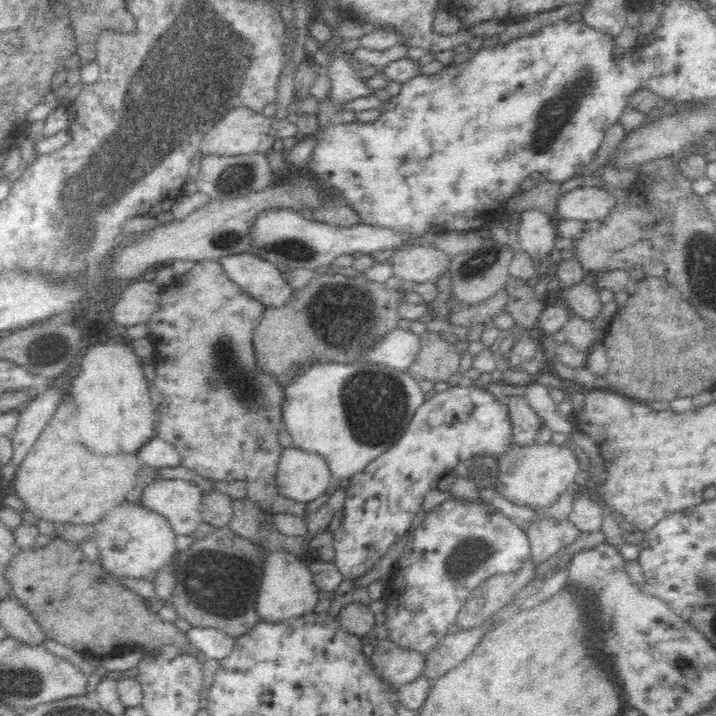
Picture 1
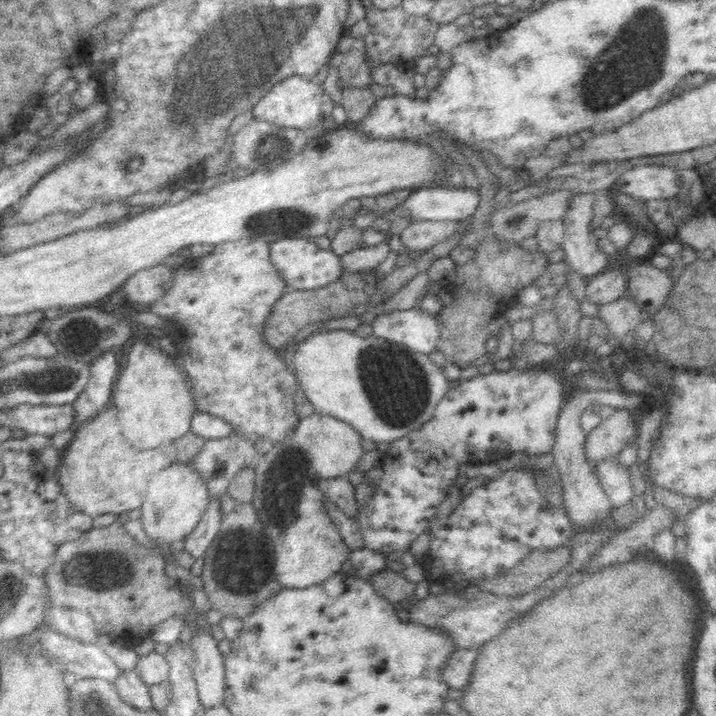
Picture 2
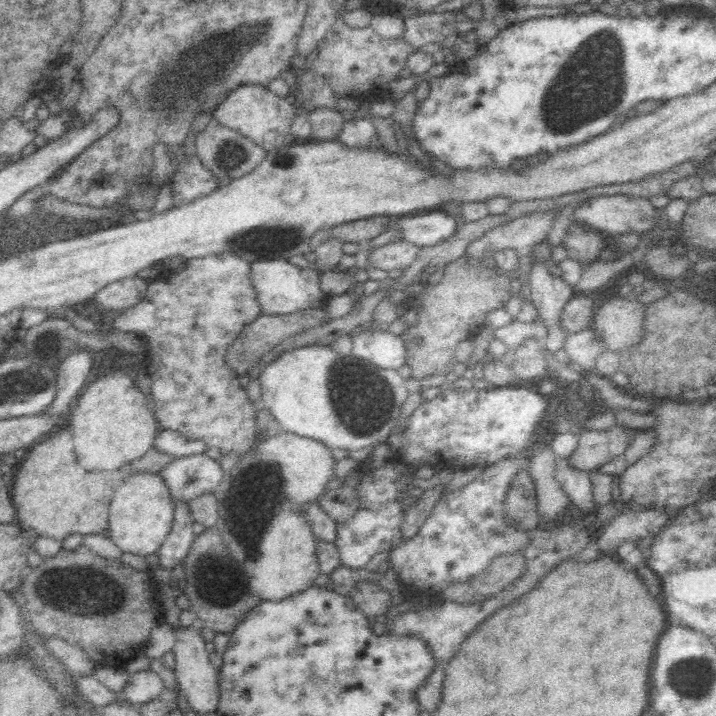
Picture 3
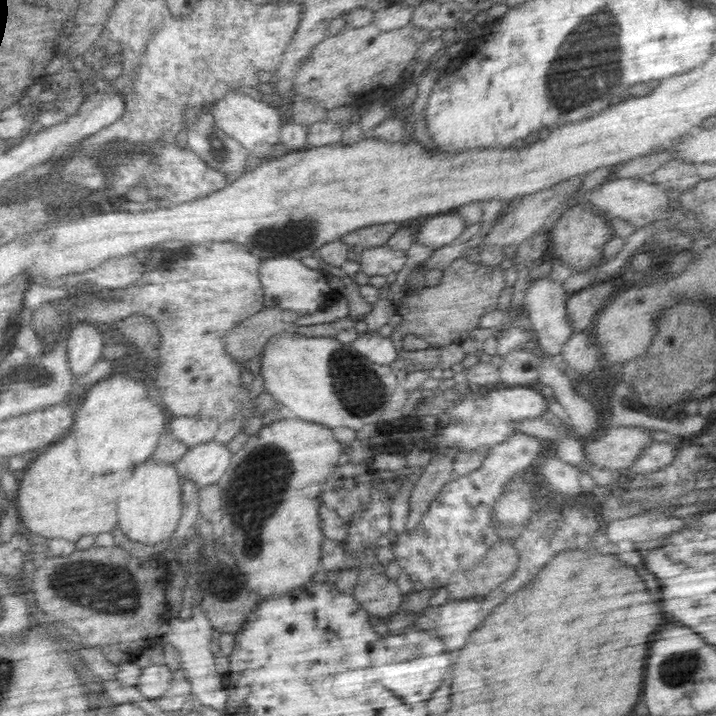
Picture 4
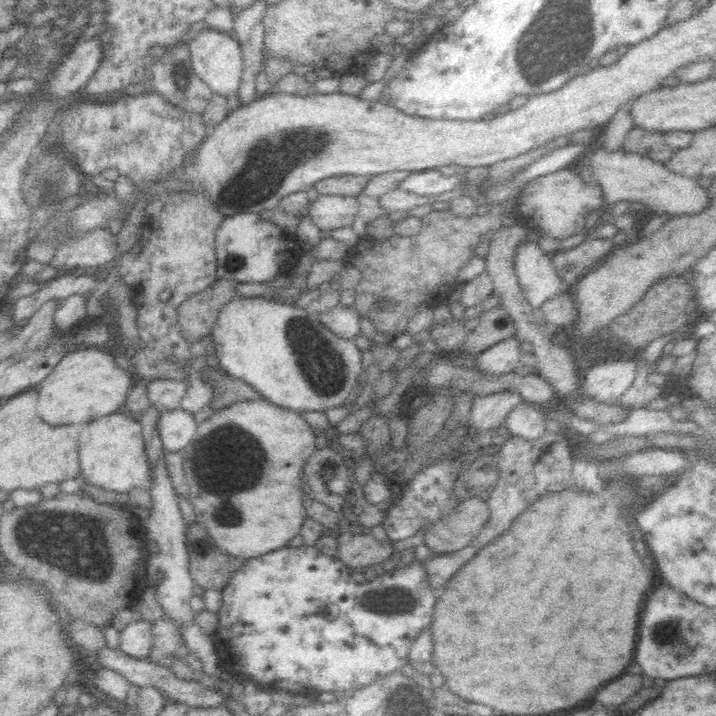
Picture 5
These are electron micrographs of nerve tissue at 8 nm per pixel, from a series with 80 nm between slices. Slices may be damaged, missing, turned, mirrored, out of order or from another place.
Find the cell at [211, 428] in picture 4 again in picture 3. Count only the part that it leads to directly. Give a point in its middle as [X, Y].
[170, 443]

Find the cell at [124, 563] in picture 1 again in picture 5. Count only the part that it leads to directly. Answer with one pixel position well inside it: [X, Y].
[111, 449]

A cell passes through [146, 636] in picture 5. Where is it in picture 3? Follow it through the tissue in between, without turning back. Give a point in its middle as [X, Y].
[143, 687]

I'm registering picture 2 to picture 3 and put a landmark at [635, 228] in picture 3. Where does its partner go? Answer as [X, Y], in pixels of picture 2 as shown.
[681, 196]

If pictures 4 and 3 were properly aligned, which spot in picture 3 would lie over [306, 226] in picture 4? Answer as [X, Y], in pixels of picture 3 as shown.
[304, 221]

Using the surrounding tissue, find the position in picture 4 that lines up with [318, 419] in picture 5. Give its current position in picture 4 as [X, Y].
[349, 431]

